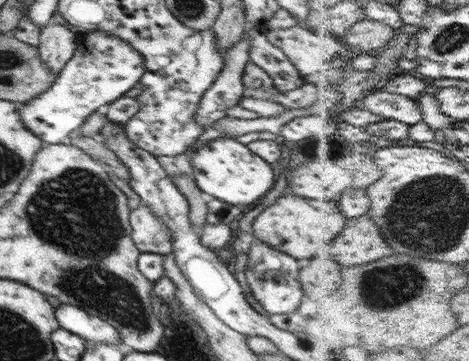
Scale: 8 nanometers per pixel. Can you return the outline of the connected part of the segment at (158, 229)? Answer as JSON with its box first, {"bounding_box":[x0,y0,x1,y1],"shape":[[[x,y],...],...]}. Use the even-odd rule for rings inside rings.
{"bounding_box":[129,204,173,253],"shape":[[[140,204],[137,209],[131,210],[129,220],[131,239],[139,247],[140,253],[173,253],[173,231],[157,219],[155,211],[149,205]]]}

